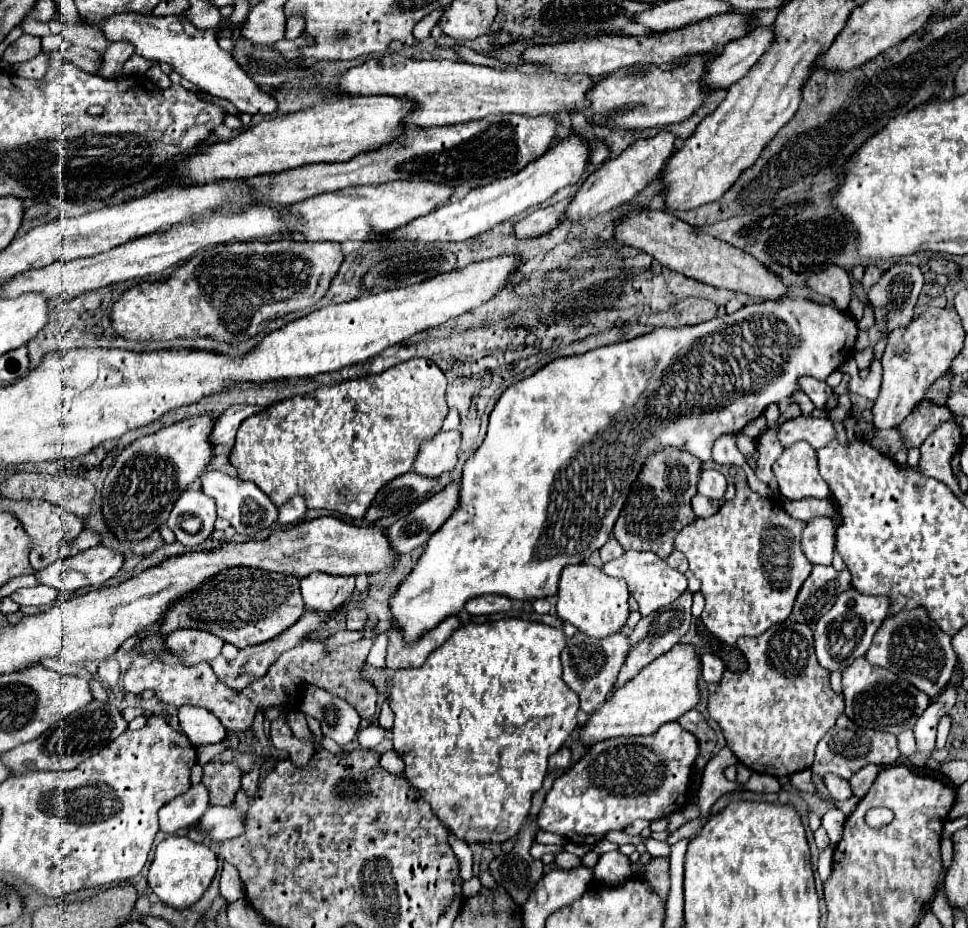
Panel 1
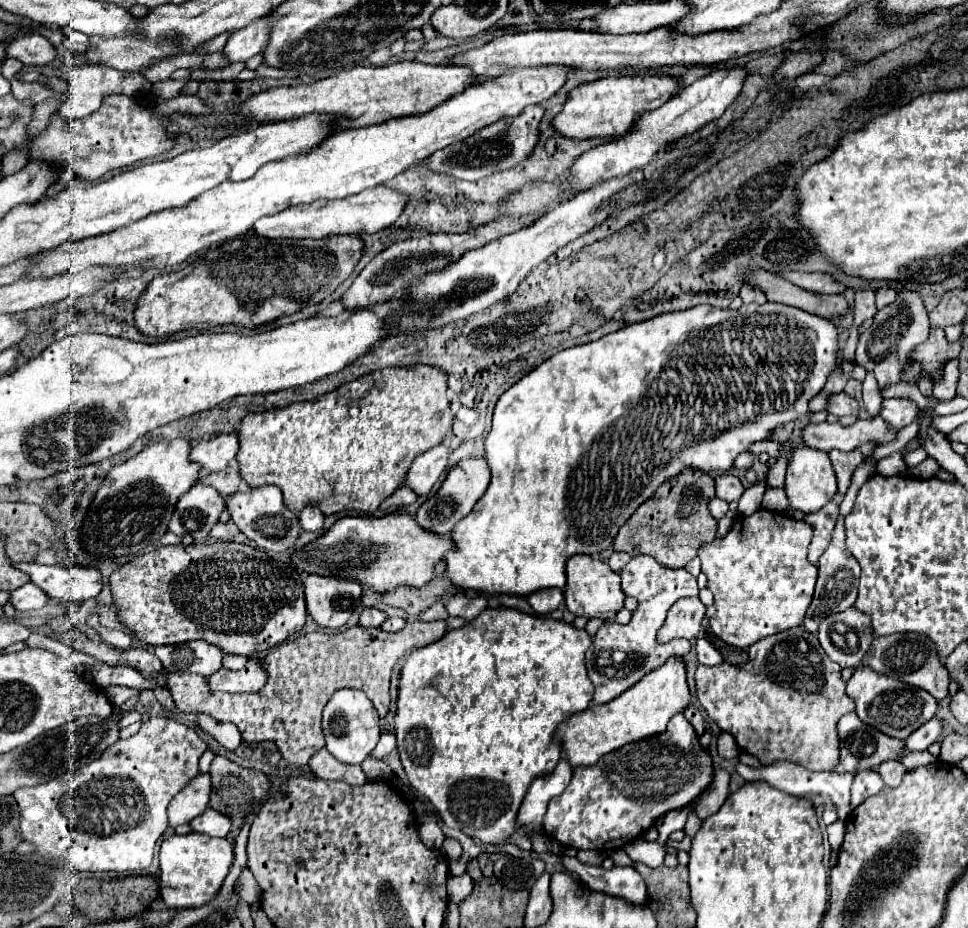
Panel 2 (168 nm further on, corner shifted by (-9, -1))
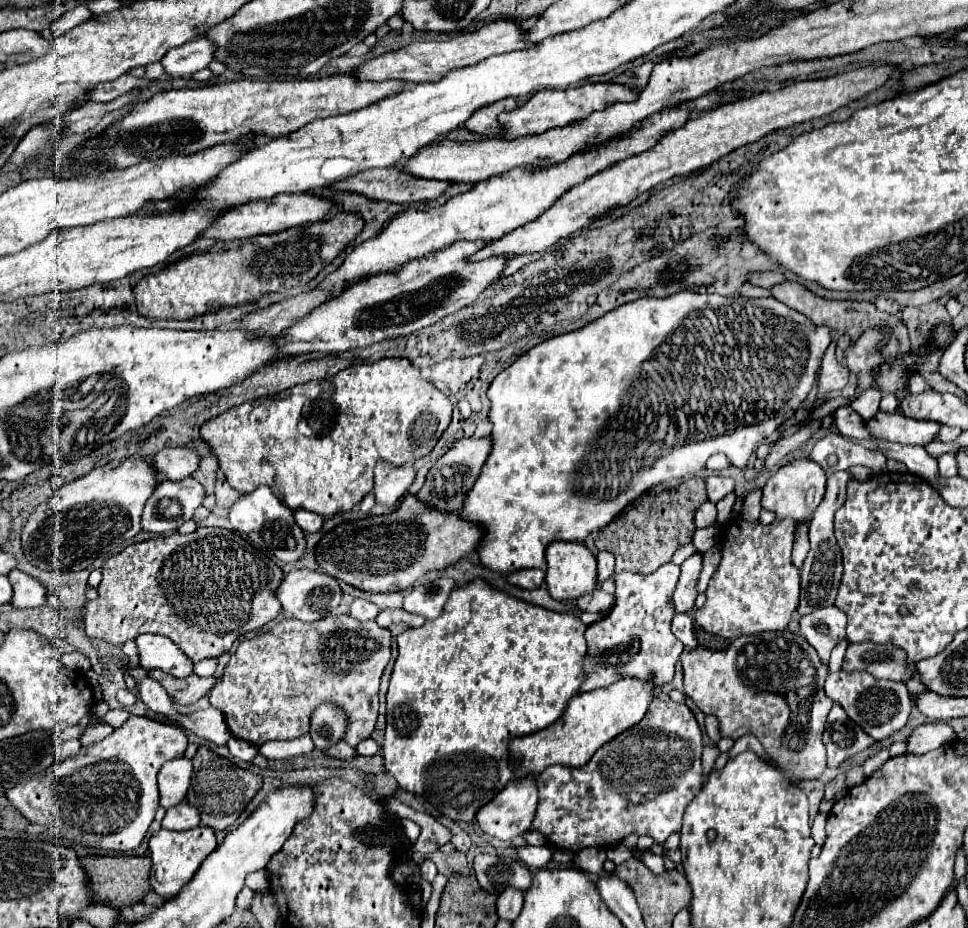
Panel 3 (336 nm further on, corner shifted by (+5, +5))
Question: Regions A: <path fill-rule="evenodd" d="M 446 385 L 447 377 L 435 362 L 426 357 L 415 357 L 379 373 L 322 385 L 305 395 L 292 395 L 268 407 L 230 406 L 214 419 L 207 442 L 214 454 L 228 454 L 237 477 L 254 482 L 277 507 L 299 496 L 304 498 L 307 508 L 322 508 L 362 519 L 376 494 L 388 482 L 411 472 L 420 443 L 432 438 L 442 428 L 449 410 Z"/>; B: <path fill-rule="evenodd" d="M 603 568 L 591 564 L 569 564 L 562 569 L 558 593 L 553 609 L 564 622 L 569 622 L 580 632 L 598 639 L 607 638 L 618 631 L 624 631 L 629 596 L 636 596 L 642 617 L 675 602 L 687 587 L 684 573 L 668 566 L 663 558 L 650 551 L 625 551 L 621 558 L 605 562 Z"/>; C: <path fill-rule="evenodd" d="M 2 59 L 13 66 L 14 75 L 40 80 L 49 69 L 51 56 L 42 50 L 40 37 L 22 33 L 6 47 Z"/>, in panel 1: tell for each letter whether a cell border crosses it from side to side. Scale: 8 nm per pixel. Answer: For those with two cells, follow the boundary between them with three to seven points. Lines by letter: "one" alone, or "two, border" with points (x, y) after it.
A: two, border (265, 408), (246, 417), (239, 424), (234, 436), (233, 445), (228, 453)
B: two, border (603, 568), (602, 570), (607, 575), (621, 577), (625, 581), (627, 592), (630, 595)
C: two, border (42, 51), (25, 62), (12, 65)

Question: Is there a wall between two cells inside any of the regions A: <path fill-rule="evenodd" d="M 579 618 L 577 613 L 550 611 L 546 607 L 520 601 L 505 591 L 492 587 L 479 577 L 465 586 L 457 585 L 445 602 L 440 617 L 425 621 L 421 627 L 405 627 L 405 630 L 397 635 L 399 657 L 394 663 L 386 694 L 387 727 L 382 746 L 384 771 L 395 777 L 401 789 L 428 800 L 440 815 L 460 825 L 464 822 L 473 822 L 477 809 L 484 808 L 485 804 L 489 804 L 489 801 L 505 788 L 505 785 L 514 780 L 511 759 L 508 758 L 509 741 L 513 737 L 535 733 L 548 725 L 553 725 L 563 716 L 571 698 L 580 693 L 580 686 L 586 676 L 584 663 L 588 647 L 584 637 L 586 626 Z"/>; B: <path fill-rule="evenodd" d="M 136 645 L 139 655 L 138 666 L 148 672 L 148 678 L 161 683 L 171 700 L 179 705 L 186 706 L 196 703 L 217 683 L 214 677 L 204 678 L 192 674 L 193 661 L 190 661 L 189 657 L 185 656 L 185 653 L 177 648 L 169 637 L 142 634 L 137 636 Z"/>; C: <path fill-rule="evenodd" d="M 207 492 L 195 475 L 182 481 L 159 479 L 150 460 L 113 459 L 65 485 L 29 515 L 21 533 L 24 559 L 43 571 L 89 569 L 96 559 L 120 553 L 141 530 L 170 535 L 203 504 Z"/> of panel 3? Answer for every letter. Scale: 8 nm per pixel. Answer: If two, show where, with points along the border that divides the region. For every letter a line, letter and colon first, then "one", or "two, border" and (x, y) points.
A: one
B: two, border (148, 672), (153, 669), (162, 670), (177, 677), (191, 674)
C: two, border (157, 480), (152, 493), (144, 503), (140, 515), (140, 527), (142, 529)

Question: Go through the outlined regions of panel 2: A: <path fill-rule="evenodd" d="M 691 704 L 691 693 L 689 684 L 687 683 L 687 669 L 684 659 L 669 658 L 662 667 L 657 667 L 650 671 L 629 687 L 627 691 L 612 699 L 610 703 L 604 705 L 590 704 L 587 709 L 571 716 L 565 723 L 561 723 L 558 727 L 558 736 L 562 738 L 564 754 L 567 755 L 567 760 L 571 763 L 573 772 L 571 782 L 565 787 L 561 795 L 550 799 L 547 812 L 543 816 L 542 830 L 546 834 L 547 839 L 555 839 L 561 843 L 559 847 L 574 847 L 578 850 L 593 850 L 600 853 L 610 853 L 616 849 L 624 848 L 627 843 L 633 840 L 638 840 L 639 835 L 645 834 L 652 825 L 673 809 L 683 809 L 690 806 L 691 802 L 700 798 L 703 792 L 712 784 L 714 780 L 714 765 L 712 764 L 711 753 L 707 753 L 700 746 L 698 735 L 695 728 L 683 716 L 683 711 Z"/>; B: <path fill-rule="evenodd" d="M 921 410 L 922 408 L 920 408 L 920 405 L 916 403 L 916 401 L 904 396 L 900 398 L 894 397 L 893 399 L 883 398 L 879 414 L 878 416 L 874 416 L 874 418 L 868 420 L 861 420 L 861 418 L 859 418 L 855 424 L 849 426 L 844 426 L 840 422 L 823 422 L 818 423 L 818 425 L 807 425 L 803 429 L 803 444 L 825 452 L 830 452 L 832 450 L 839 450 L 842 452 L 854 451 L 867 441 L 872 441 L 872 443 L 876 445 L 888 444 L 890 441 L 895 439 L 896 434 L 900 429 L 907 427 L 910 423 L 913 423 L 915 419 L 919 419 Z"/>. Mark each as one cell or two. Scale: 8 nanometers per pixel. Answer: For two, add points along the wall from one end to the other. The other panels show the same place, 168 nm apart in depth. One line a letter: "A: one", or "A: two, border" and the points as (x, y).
A: two, border (681, 714), (675, 714), (661, 733), (622, 744), (605, 753), (593, 764), (573, 768)
B: two, border (877, 416), (887, 424), (896, 433)

